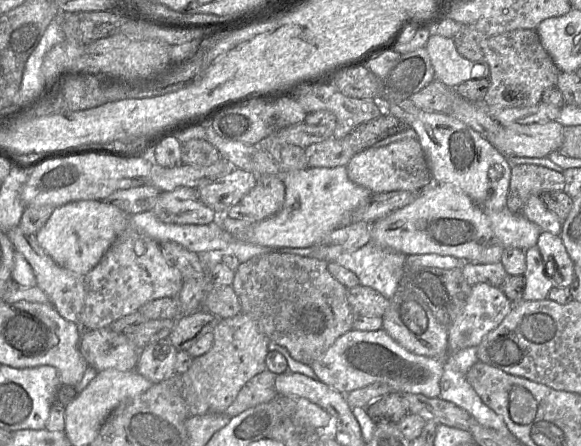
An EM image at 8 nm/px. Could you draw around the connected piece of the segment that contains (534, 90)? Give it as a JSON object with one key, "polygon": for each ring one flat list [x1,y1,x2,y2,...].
{"polygon":[[463,24,452,39,461,56,488,66,490,86,483,98,487,105,506,108,532,106,541,102,545,89,557,85,561,71,541,45,534,29,515,29,487,36,473,26]]}

